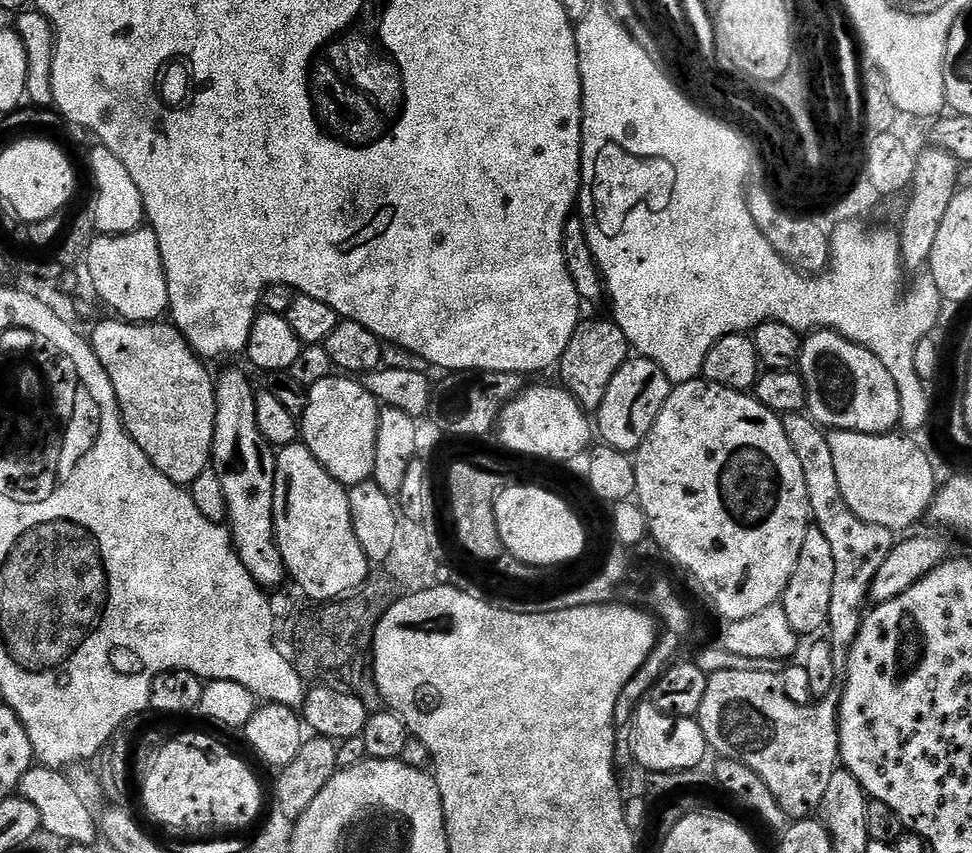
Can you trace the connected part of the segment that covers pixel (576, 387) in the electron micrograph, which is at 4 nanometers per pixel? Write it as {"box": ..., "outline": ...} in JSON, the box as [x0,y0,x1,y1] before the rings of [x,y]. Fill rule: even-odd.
{"box":[558,318,630,414],"outline":[[[611,318],[605,320],[581,319],[580,325],[574,330],[574,338],[566,346],[566,354],[562,354],[558,365],[559,383],[583,407],[592,414],[602,406],[602,398],[606,398],[606,390],[618,374],[618,370],[630,358],[630,345],[626,334]]]}

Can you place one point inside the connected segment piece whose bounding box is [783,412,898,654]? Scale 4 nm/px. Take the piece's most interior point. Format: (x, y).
(859, 548)

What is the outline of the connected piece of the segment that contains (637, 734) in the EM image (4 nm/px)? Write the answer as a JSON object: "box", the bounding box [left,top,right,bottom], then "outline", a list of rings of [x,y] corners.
{"box":[630,702,709,773],"outline":[[[641,702],[630,725],[630,743],[635,763],[645,768],[645,773],[691,772],[699,769],[704,755],[709,755],[708,739],[702,734],[699,719],[667,716],[657,710],[651,702]]]}

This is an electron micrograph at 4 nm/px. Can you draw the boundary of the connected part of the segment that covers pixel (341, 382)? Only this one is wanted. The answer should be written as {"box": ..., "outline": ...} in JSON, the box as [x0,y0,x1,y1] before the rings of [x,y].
{"box":[299,374,381,486],"outline":[[[344,374],[324,376],[308,388],[308,401],[299,421],[302,443],[340,484],[351,486],[372,479],[374,450],[378,446],[381,405],[359,379]]]}

